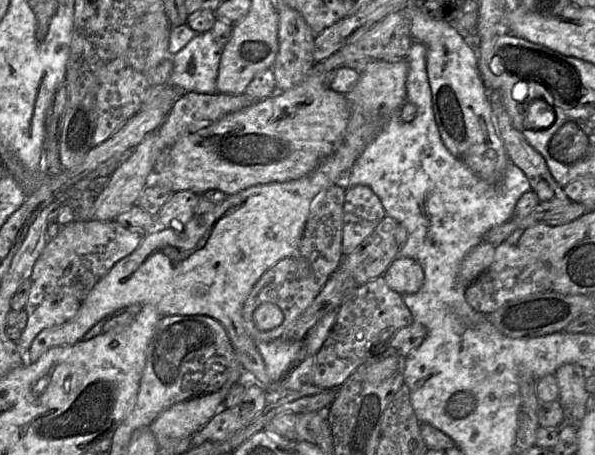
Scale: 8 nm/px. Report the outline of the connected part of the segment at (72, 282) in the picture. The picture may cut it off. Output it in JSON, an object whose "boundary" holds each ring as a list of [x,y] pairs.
{"boundary":[[[74,220],[60,230],[57,237],[51,239],[38,257],[30,280],[32,282],[28,300],[24,307],[27,312],[27,325],[22,330],[20,339],[17,341],[19,348],[26,352],[34,338],[42,330],[59,326],[71,320],[78,312],[82,302],[95,287],[95,285],[111,270],[111,268],[121,259],[130,255],[136,250],[145,235],[144,231],[130,231],[117,223],[115,220]]]}

